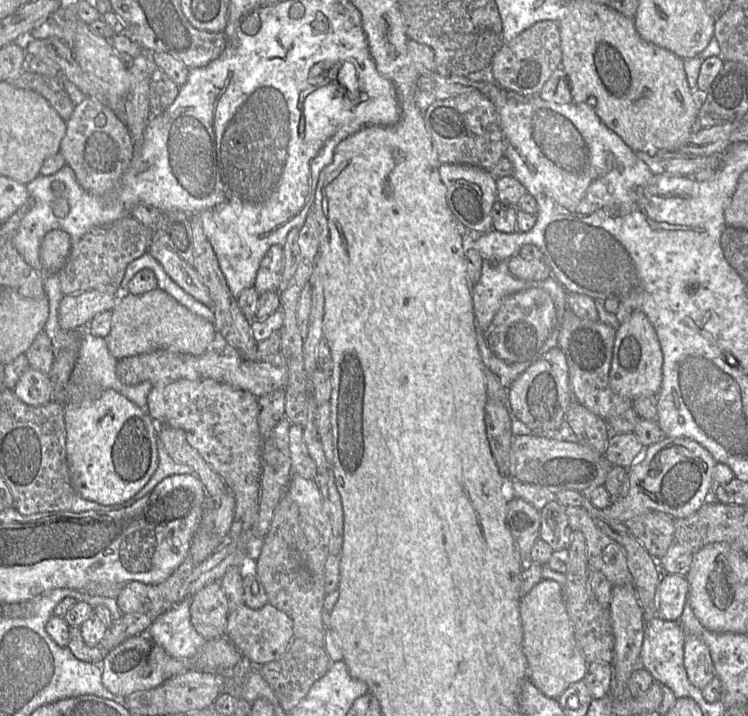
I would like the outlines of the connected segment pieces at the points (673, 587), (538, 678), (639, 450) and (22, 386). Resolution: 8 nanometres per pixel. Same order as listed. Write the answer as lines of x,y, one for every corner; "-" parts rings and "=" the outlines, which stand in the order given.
663,573
658,591
657,616
669,621
679,621
689,592
686,576
=
541,580
521,600
520,617
528,678
545,696
558,699
570,685
584,680
588,670
565,606
564,586
554,580
=
635,432
612,434
607,443
605,457
612,465
628,467
640,458
645,449
=
28,367
13,388
16,397
30,406
52,401
52,386
47,374

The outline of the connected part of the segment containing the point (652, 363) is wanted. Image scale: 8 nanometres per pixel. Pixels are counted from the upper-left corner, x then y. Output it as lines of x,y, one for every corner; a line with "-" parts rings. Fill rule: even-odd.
635,310
616,331
609,383
618,395
634,400
640,396
657,395
661,388
663,354
657,333
640,310

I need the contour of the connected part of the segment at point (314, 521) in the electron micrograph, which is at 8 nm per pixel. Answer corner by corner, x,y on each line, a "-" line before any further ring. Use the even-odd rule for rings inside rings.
293,474
288,493
297,503
301,520
315,526
322,536
323,546
327,547
331,537
331,523
323,507
323,497
315,480

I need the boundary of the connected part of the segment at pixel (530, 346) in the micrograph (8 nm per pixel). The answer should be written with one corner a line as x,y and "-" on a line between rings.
529,288
506,297
486,328
483,338
489,349
507,363
533,362
540,357
540,350
550,333
558,328
555,305
548,292

